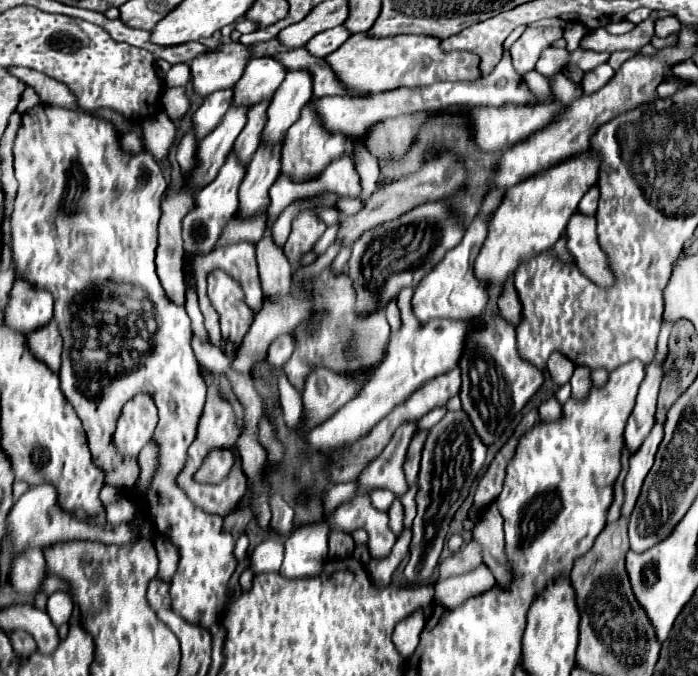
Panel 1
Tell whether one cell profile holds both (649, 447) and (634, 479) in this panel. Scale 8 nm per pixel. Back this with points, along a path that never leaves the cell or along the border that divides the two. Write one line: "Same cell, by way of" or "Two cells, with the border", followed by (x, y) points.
Same cell, by way of (638, 462)

